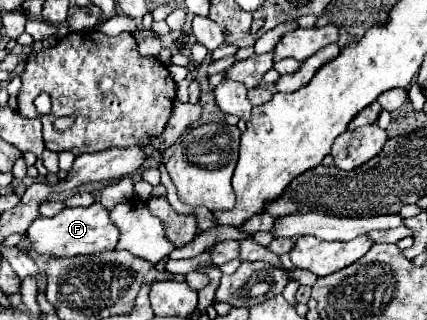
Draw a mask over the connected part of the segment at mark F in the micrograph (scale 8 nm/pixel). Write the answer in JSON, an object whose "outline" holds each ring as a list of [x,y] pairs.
{"outline":[[[98,201],[90,207],[66,207],[58,215],[38,217],[30,225],[30,245],[38,255],[46,257],[74,257],[110,251],[116,247],[118,235],[120,233],[108,215],[108,209],[104,209]]]}

